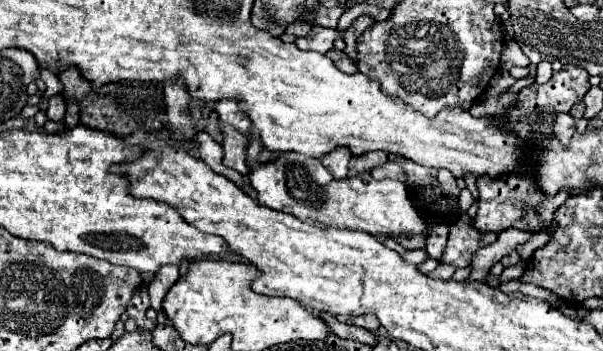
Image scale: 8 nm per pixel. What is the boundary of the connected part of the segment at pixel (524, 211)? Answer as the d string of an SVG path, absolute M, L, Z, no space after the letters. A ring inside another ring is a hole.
M525 174L505 176L501 180L489 180L489 178L481 176L481 178L477 178L477 188L479 188L479 212L473 220L473 226L479 232L495 232L495 234L499 234L507 228L519 228L519 230L525 230L531 234L543 232L553 222L555 210L569 198L567 190L559 192L553 198L543 196Z

